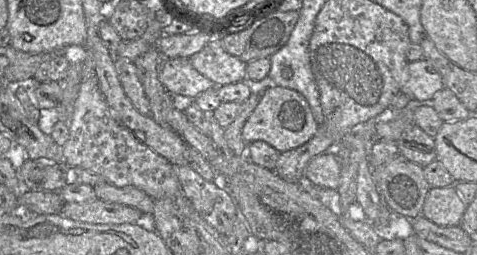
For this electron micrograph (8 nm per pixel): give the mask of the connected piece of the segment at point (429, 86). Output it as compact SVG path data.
M421 59L408 63L401 92L414 103L430 103L443 88L441 75L431 62Z

